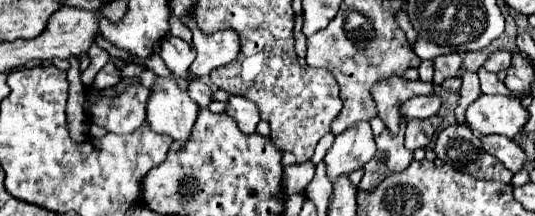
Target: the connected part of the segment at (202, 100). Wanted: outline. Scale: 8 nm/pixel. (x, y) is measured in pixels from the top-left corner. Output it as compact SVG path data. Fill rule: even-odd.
M193 81L189 85L189 97L195 99L199 107L209 107L209 103L213 103L213 91L201 81Z

